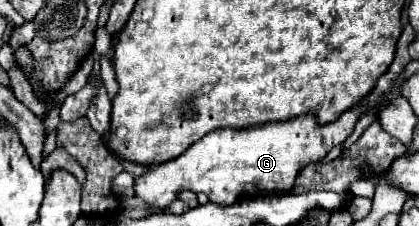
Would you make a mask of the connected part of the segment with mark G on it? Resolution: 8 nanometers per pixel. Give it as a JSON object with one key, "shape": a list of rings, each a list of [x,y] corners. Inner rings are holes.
{"shape":[[[360,103],[344,111],[332,123],[320,123],[312,111],[280,123],[266,123],[248,129],[224,129],[212,131],[194,143],[180,159],[152,167],[152,171],[136,179],[136,197],[144,199],[152,207],[166,209],[182,191],[206,193],[212,203],[232,205],[251,189],[251,195],[268,191],[290,193],[298,173],[312,161],[320,161],[336,145],[342,145],[354,131],[356,121],[370,109],[368,103]]]}

